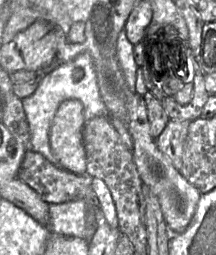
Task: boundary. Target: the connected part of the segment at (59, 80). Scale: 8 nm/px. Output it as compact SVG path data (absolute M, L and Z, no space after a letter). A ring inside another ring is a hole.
M81 53L72 61L66 63L58 64L54 62L47 69L41 71L41 73L43 75L37 89L33 94L23 99L23 107L30 130L28 150L41 153L52 164L59 166L57 158L50 147L49 133L53 118L60 104L69 99L80 100L84 107L86 122L94 117L108 114L99 92L93 60L89 53ZM76 68L81 68L84 71L84 75L80 80L74 80L73 73Z

